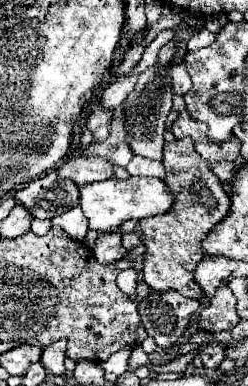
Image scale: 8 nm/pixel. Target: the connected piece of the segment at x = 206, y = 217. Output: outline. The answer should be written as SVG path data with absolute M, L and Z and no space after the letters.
M177 139L163 145L165 185L173 195L173 205L167 213L139 221L139 233L145 247L143 253L143 279L155 291L175 289L185 297L201 299L199 285L193 281L195 265L199 259L199 241L229 213L229 197L223 183L213 175L207 161L195 153L191 139Z

